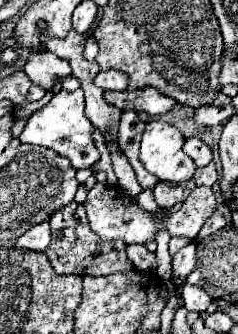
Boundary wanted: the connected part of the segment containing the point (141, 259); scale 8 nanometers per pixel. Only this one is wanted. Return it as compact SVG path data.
M127 245L125 251L127 251L127 257L133 261L133 265L139 271L155 271L155 267L157 267L155 253L147 251L145 245Z

